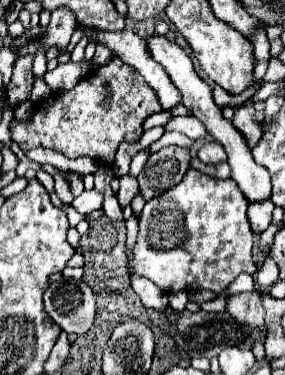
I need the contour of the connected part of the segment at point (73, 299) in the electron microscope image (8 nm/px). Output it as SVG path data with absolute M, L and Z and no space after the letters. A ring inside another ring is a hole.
M61 278L43 294L45 312L67 334L85 334L93 326L97 308L93 290L83 280Z

